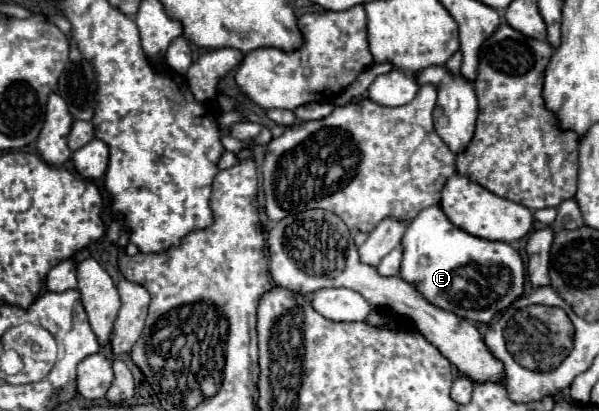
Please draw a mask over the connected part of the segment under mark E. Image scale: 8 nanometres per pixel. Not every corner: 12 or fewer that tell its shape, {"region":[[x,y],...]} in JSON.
{"region":[[438,205],[402,237],[400,277],[428,303],[490,323],[524,291],[508,243]]}

